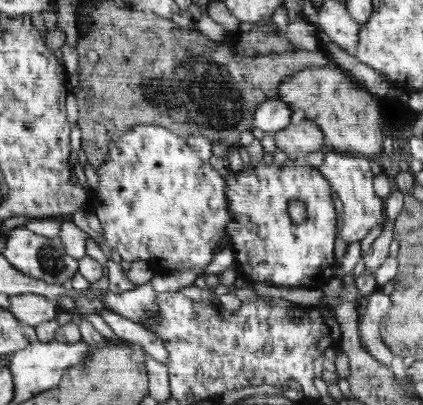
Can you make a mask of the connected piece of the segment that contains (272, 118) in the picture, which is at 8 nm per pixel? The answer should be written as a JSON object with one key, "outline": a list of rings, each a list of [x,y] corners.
{"outline":[[[268,100],[258,106],[253,127],[276,133],[291,124],[293,112],[293,107],[282,100]]]}

